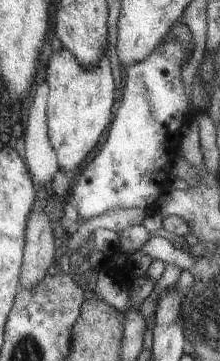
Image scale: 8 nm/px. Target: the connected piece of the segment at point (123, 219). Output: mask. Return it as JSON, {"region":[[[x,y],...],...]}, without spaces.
{"region":[[[110,208],[94,217],[89,217],[82,222],[81,226],[78,226],[78,229],[71,235],[69,239],[69,250],[70,252],[77,250],[81,247],[82,244],[88,240],[88,235],[93,232],[95,229],[104,228],[109,229],[110,231],[116,232],[119,234],[126,229],[127,227],[137,226],[140,224],[142,219],[144,219],[144,210],[140,208]]]}

